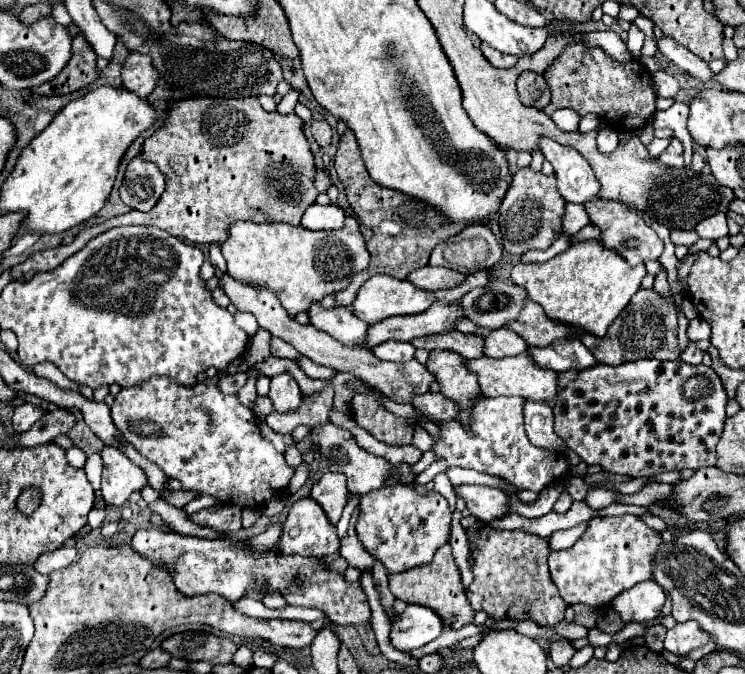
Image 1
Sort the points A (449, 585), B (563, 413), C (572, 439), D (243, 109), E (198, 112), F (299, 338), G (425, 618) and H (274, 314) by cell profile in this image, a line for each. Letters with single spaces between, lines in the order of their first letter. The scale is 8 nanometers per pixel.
A
B C
D E
F H
G

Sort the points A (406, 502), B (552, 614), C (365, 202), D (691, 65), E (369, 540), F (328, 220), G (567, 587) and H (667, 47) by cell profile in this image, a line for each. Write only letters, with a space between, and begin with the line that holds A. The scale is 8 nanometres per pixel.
A E
B
C
D H
F
G

